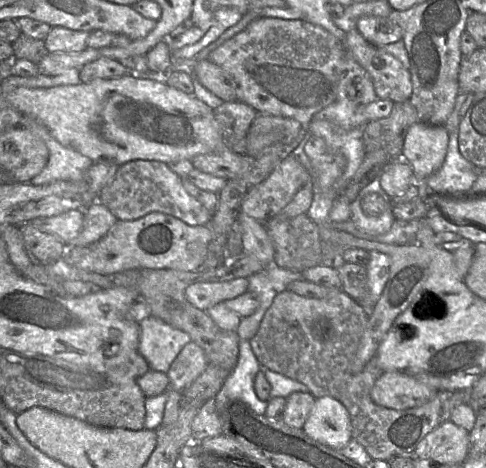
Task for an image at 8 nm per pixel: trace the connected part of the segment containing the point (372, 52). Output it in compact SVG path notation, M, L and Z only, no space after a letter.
M357 29L346 32L346 48L371 76L378 98L393 103L409 100L411 74L397 58L366 41Z

